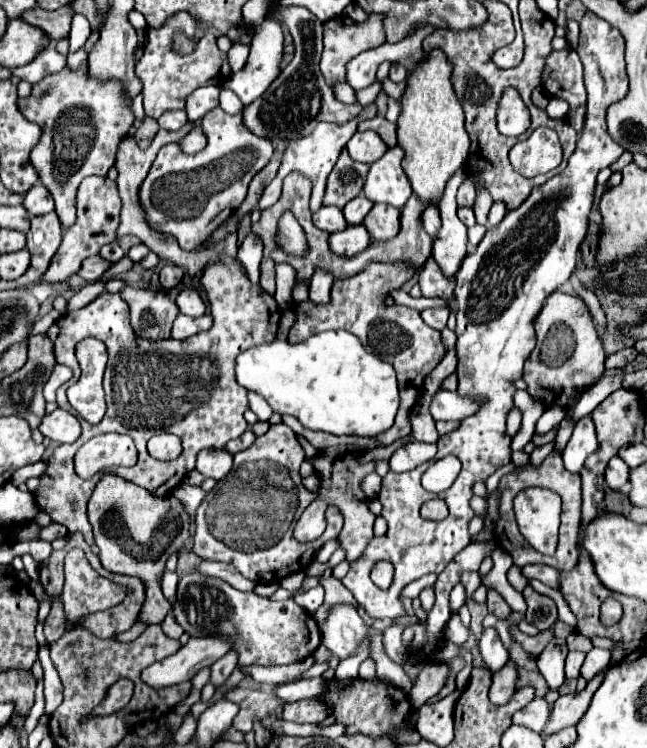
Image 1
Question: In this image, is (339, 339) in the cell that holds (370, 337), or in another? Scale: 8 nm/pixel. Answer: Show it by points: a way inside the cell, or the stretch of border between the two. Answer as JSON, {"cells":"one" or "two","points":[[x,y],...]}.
{"cells":"two","points":[[288,341],[291,344],[298,344],[308,340],[316,333],[331,330],[352,332],[370,353],[393,366],[397,373],[396,377],[399,384]]}

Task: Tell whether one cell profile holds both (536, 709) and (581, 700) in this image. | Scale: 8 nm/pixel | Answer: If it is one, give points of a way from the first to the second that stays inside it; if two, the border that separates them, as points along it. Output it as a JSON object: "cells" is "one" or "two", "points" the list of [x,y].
{"cells":"two","points":[[542,733],[542,731],[545,729],[545,726],[547,725],[552,710],[551,704]]}

